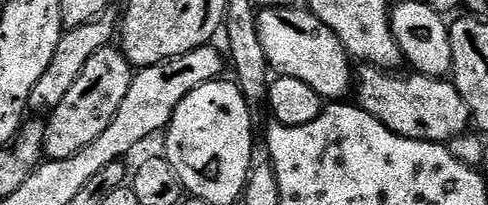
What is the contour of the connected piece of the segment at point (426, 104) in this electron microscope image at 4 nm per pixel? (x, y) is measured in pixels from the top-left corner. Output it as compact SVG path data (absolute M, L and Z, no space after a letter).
M361 65L354 82L354 98L360 109L373 114L390 132L410 140L447 144L465 133L472 122L472 114L455 82L425 74L404 75L404 72L385 72L377 66Z

